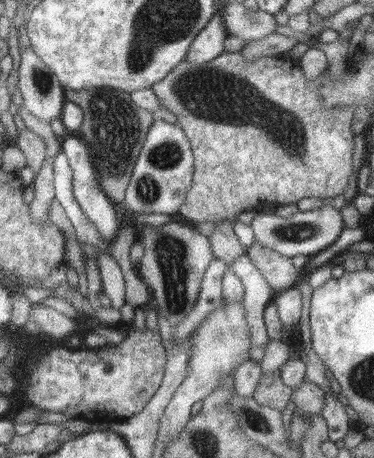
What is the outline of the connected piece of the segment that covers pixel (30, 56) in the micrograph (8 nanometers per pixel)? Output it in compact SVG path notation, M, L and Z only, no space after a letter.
M31 48L21 49L21 63L18 88L24 98L23 106L37 119L51 122L61 116L63 106L66 104L64 86L51 72L51 69L41 61Z

